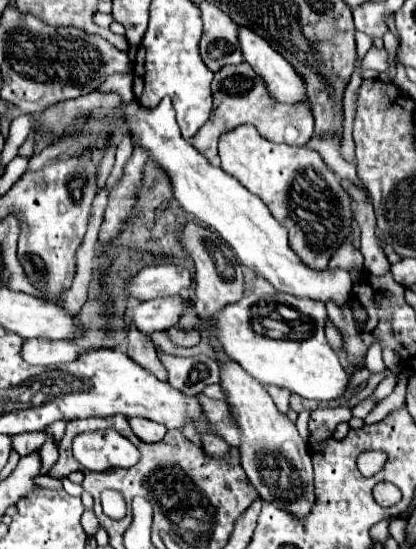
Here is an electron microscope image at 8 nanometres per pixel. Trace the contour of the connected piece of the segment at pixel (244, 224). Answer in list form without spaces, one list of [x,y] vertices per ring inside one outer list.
[[[165,96],[153,110],[145,110],[137,100],[123,106],[125,124],[133,136],[133,142],[149,150],[151,158],[169,174],[175,198],[193,218],[205,222],[215,230],[233,250],[243,266],[255,276],[267,280],[275,290],[291,294],[295,298],[319,300],[323,304],[335,302],[345,306],[351,300],[351,278],[347,270],[323,270],[317,272],[307,264],[299,262],[299,256],[291,250],[287,240],[287,228],[283,228],[267,210],[267,206],[243,188],[231,174],[215,168],[201,156],[187,140],[183,140],[175,122],[175,110],[171,100]]]

